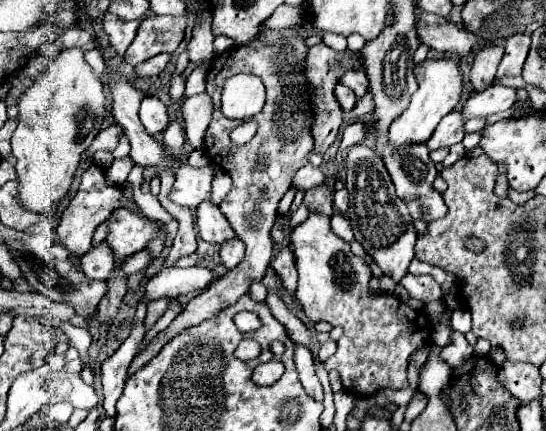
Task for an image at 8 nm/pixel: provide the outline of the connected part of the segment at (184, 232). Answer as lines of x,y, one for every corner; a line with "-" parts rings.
162,172
160,174
160,180
162,180
162,192
158,194
158,200
160,204
180,222
180,228
178,228
178,234
174,238
174,244
172,244
172,250
164,262
164,266
172,266
178,258
182,256
188,256
192,252
196,252
198,244
196,244
196,220
194,220
194,214
190,208
184,208
184,206
176,206
172,204
172,200
168,198
170,190
172,190
172,180
174,176
170,172

